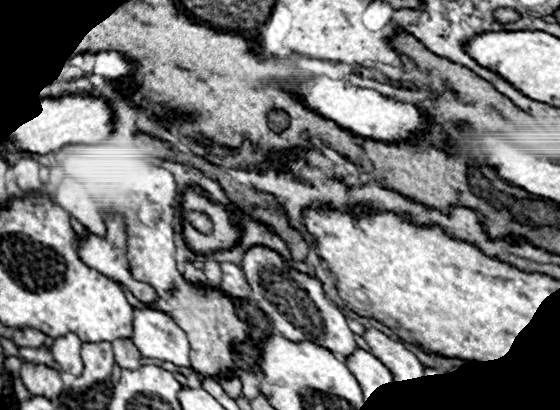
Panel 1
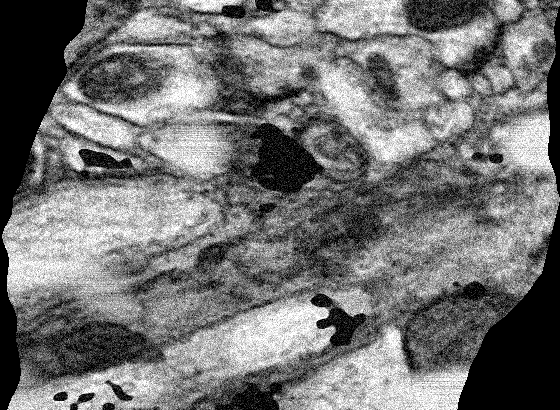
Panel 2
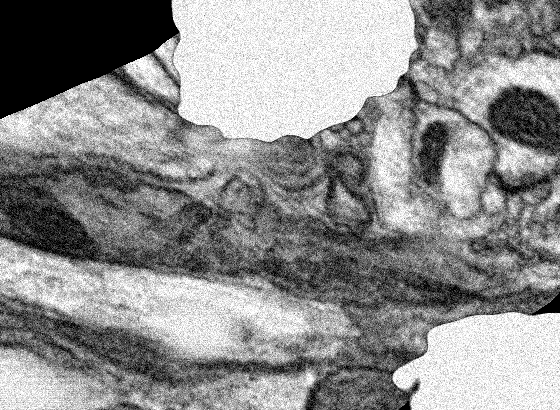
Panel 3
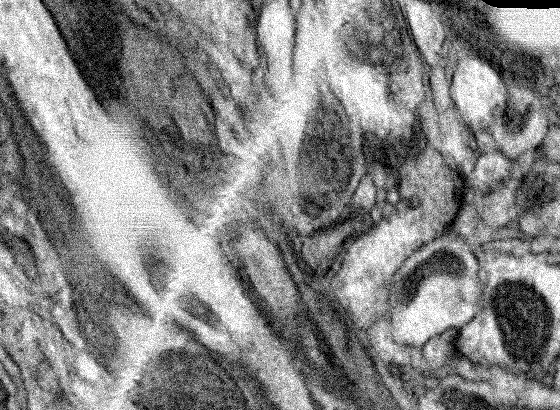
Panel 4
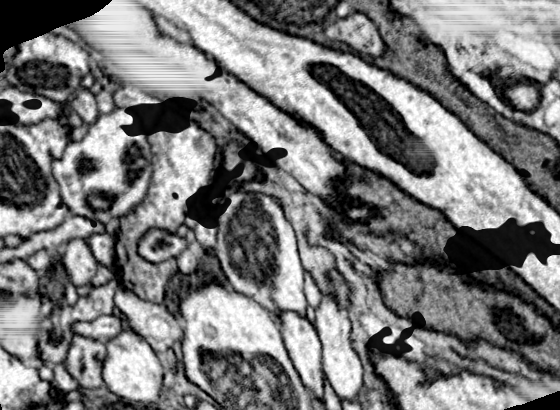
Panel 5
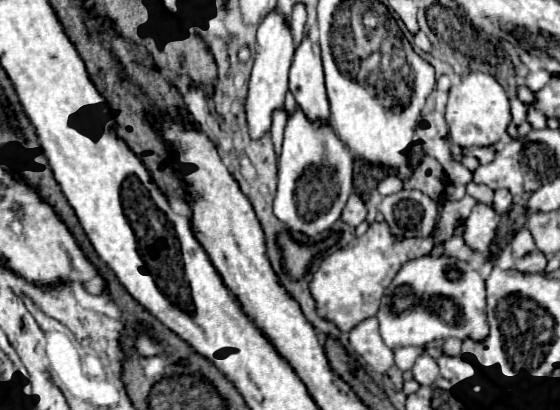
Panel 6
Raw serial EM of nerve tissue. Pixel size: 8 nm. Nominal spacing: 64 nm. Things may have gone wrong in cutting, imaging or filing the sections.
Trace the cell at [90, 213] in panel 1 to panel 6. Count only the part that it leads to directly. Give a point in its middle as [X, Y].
[425, 372]

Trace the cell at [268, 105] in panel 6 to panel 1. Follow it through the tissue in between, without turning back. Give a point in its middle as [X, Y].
[406, 370]

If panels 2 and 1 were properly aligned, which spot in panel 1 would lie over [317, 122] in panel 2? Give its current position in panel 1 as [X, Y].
[200, 246]

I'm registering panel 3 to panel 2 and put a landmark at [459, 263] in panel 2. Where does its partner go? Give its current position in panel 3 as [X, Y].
[404, 347]

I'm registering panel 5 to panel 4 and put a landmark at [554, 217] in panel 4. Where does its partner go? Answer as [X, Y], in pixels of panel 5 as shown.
[20, 281]

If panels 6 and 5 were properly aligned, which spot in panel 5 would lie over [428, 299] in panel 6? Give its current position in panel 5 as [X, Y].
[109, 168]

